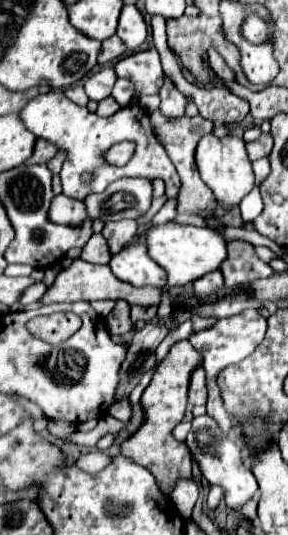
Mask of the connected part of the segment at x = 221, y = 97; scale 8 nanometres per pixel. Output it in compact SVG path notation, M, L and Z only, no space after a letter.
M153 16L151 18L151 30L153 30L153 40L155 40L155 48L159 50L161 54L161 62L163 62L163 70L165 70L165 76L173 82L173 86L185 94L185 96L193 96L197 108L199 108L199 114L207 120L213 120L213 122L219 122L219 124L235 124L235 122L241 122L247 114L249 114L249 104L245 100L241 100L239 96L235 96L229 88L225 86L207 86L207 88L199 88L199 86L193 86L189 84L183 74L181 74L181 68L179 68L179 62L175 60L175 54L169 50L167 46L167 36L165 36L165 18L163 16Z

